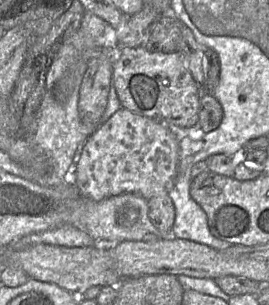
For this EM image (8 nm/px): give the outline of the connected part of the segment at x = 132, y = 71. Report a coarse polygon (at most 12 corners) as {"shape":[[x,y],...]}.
{"shape":[[121,49],[122,107],[199,126],[199,84],[180,52]]}

